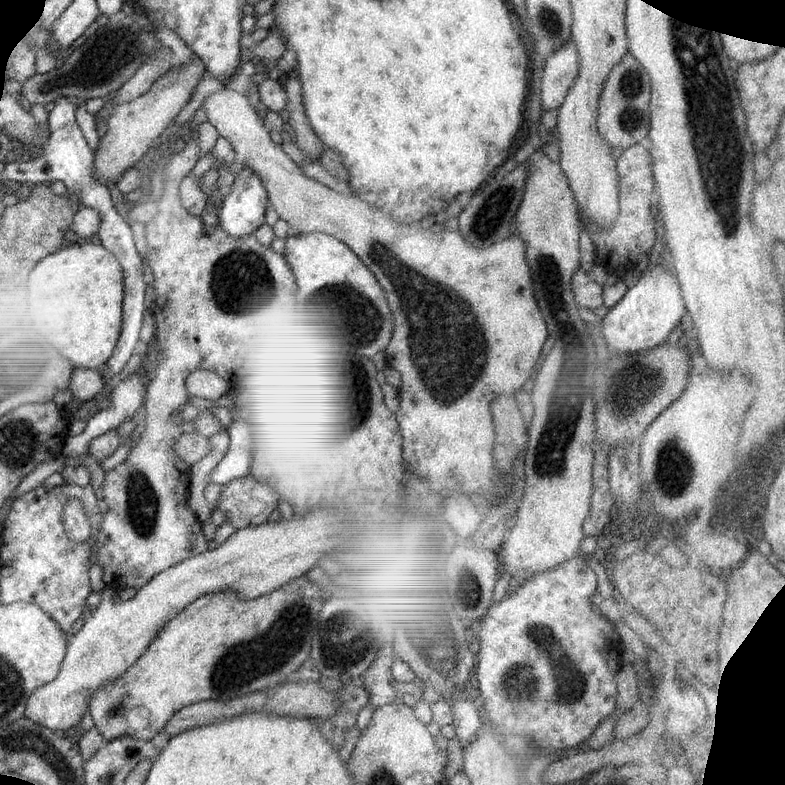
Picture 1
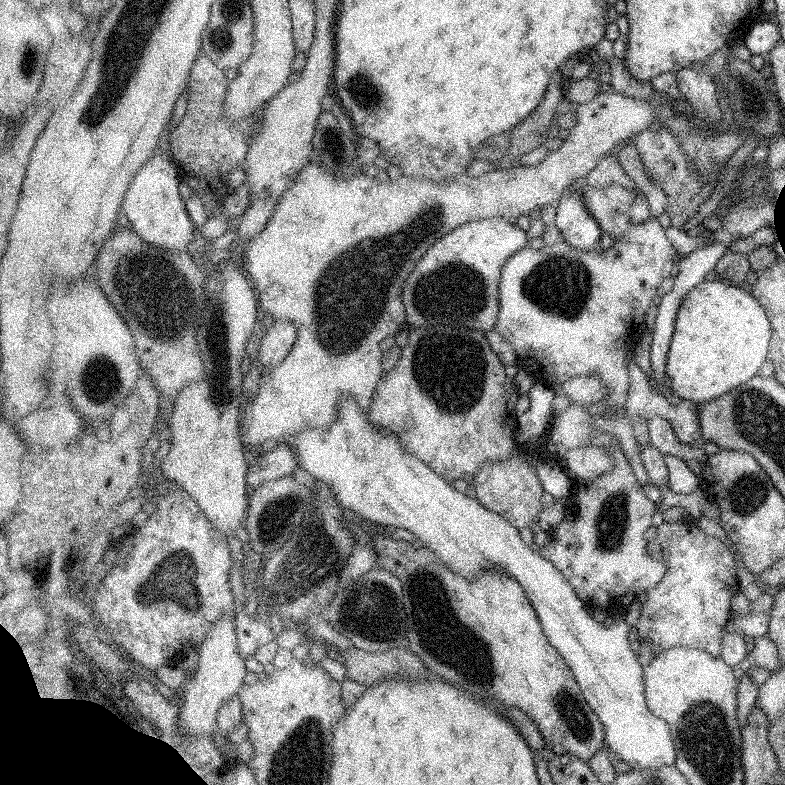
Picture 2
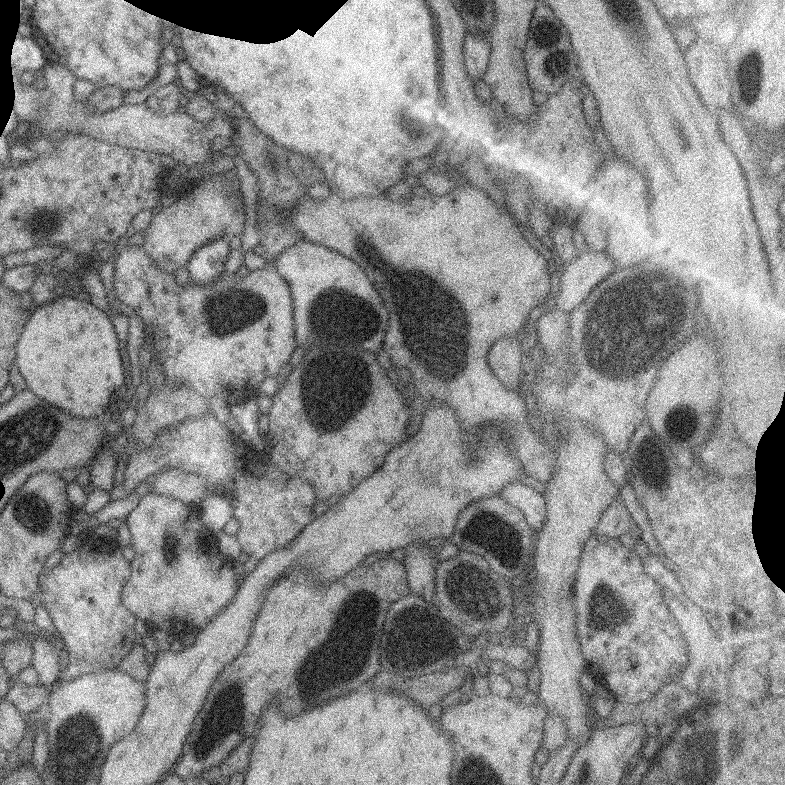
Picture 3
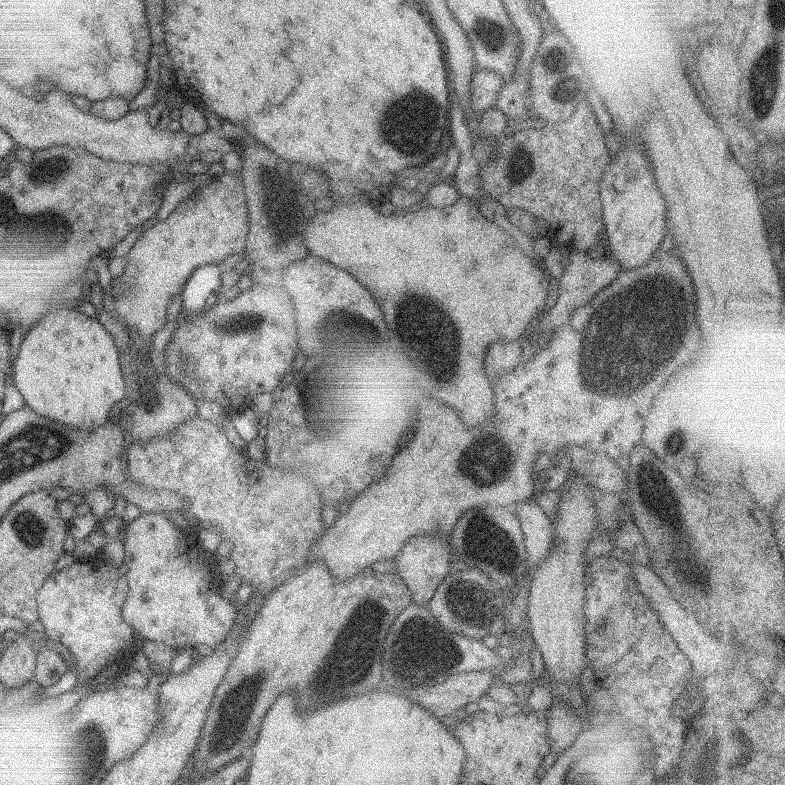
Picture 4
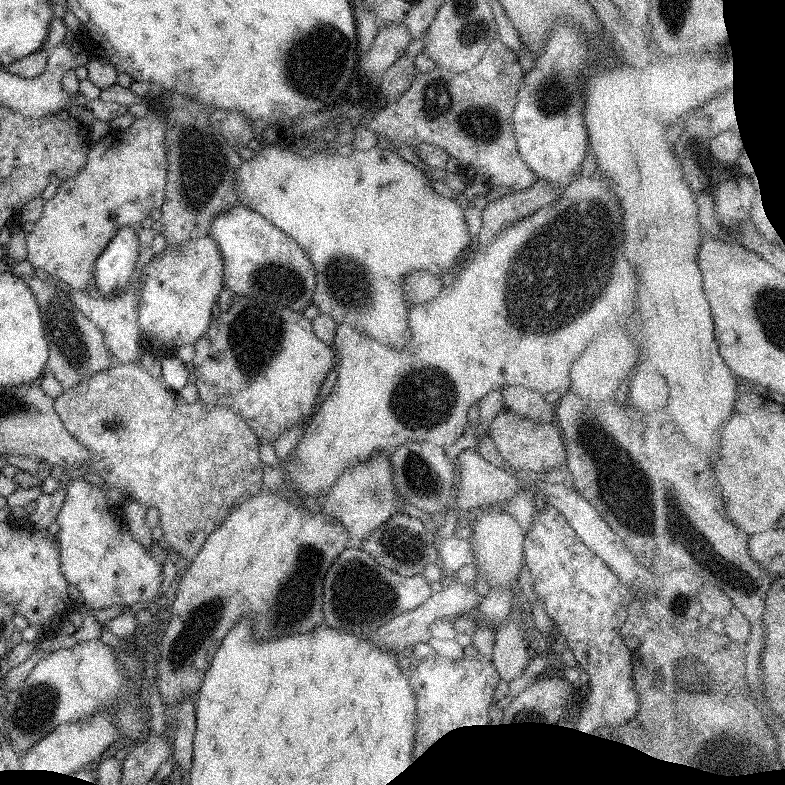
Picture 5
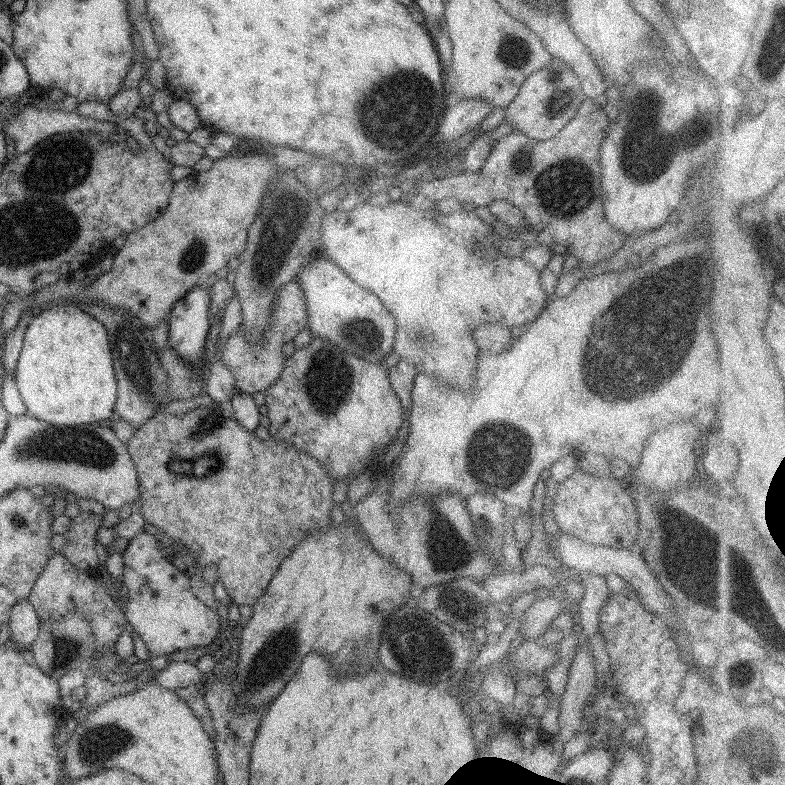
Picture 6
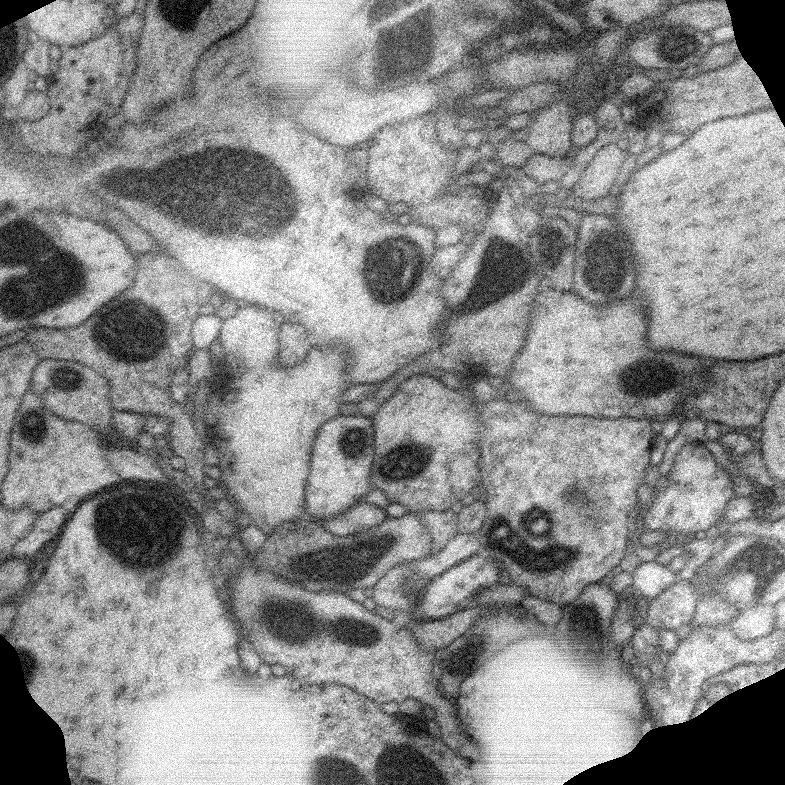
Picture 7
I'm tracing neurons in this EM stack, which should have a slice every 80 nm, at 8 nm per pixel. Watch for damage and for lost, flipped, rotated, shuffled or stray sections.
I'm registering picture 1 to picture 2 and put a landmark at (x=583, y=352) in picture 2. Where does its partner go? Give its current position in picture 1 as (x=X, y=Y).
(x=206, y=345)

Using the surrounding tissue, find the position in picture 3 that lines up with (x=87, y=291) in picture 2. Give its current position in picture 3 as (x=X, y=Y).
(x=699, y=321)

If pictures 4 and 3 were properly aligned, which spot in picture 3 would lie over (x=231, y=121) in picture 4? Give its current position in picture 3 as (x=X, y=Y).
(x=236, y=107)

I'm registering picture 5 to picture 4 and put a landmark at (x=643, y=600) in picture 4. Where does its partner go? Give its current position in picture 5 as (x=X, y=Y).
(x=579, y=532)

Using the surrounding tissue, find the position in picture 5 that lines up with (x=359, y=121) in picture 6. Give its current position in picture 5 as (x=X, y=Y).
(x=271, y=68)

